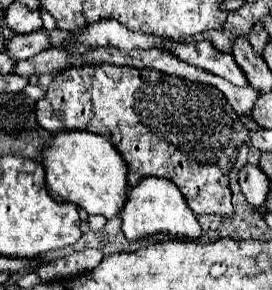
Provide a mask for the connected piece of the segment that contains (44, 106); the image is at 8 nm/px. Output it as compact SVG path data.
M108 63L68 67L52 79L46 95L36 103L36 119L42 129L50 133L80 129L104 135L126 161L126 181L130 187L148 175L164 177L180 189L186 205L196 215L216 213L232 217L232 193L228 189L228 173L236 161L238 147L246 143L250 131L242 125L240 117L226 103L224 95L218 89L202 83L184 81L156 69L134 69Z

